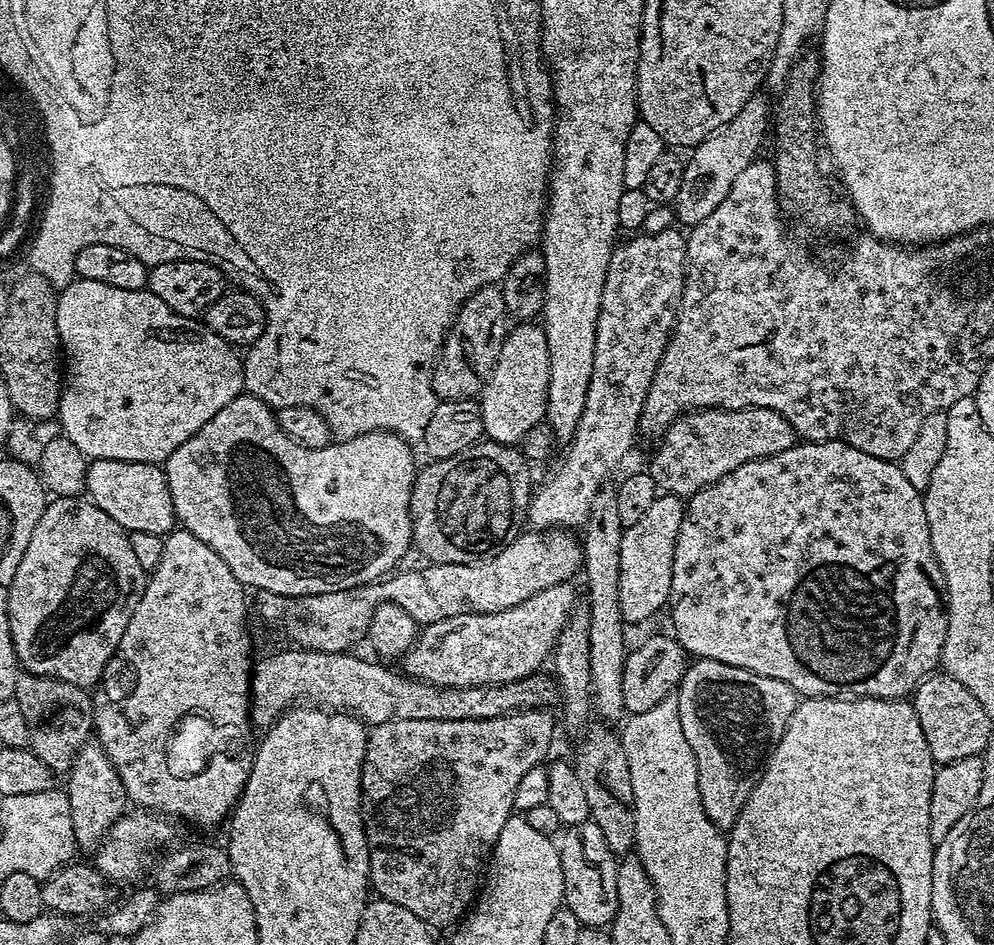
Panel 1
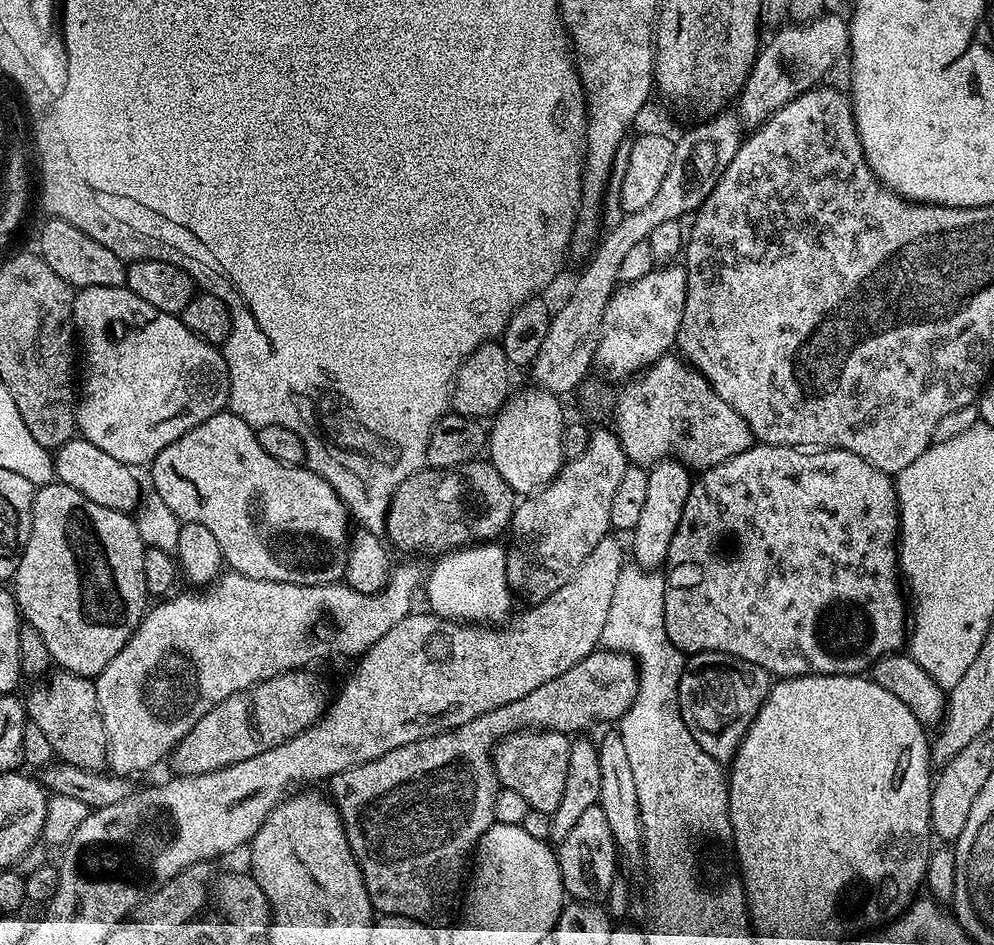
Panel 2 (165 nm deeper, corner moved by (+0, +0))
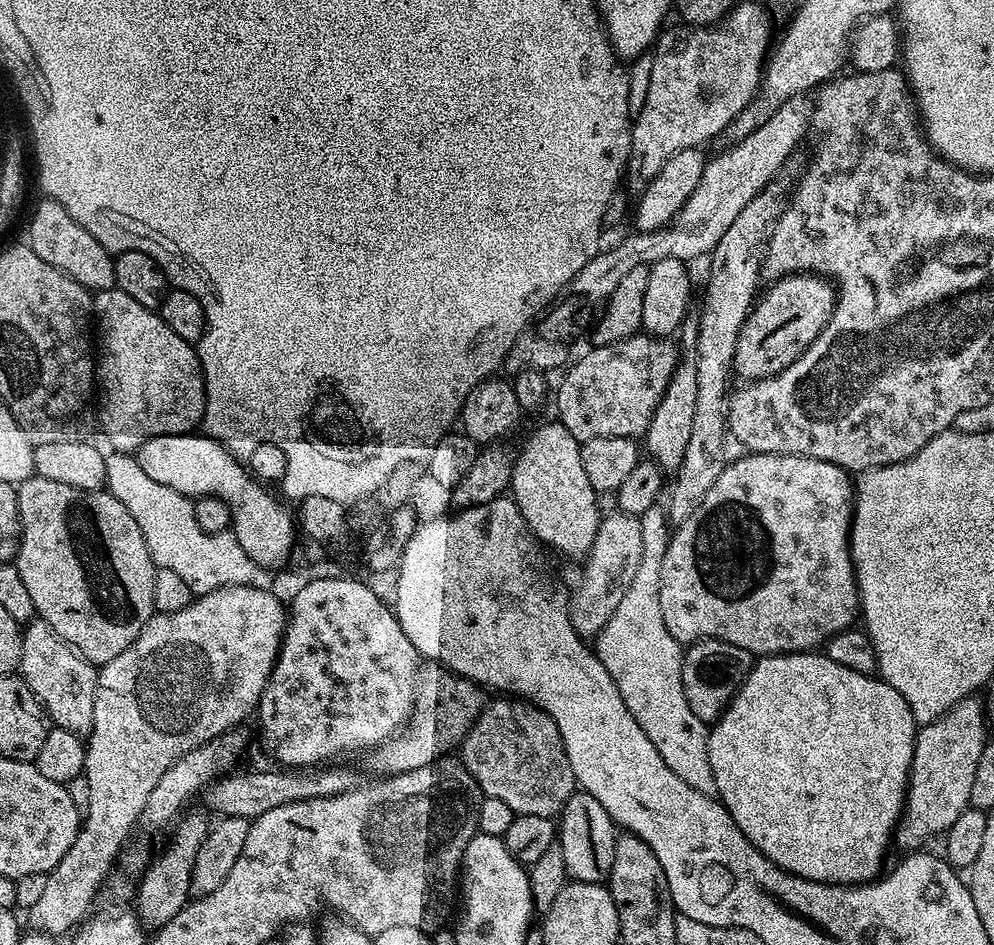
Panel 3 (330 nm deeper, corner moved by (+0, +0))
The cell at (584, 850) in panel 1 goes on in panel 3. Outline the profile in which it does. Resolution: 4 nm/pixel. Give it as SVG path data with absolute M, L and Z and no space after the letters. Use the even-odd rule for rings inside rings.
M583 790L573 792L558 816L558 843L562 846L569 877L591 884L607 881L614 862L617 835L616 825L613 824L610 814L606 814L598 798Z

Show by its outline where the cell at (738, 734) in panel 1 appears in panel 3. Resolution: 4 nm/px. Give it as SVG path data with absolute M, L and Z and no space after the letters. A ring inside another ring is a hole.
M697 640L685 651L682 662L682 690L686 690L686 703L690 705L690 710L694 710L702 721L719 720L753 663L752 653L738 646L721 640Z

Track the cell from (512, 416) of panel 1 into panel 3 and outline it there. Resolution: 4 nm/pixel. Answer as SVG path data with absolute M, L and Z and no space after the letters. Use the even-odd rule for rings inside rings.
M559 422L544 424L524 444L521 452L517 451L512 466L511 499L515 500L522 518L528 523L528 529L541 545L553 548L564 556L577 562L583 561L592 548L594 534L598 534L598 526L602 519L598 493L590 486L590 478L586 478L586 469L582 467L581 441L566 430Z

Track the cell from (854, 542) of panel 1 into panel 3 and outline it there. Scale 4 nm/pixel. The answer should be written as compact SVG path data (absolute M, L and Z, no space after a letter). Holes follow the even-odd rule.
M753 452L741 456L739 460L725 463L722 474L718 474L718 482L714 482L714 486L710 486L710 490L706 490L706 498L702 498L702 502L698 502L694 514L690 514L690 518L686 518L681 524L675 525L674 531L671 533L668 541L666 558L662 558L662 578L660 579L662 618L666 622L666 630L670 630L670 634L674 634L674 638L681 646L691 646L695 644L697 640L721 640L722 642L733 644L742 650L752 653L753 657L756 658L762 656L777 656L778 654L786 654L787 652L811 652L819 649L821 646L827 645L828 640L832 636L837 636L839 632L845 632L848 628L853 627L853 625L857 623L860 610L860 592L856 588L856 568L852 564L852 546L850 543L853 507L853 477L849 475L845 469L838 467L834 462L826 462L825 460L810 458L809 456L787 456L786 454L774 454L773 452Z

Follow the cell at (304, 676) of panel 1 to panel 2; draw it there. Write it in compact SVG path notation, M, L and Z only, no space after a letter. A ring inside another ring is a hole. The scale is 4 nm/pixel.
M308 670L283 672L218 702L214 710L198 718L198 726L190 734L176 743L170 753L171 771L178 776L193 776L222 770L234 766L234 762L246 762L246 758L274 750L274 746L282 746L282 742L302 734L326 711L324 692L310 673Z

